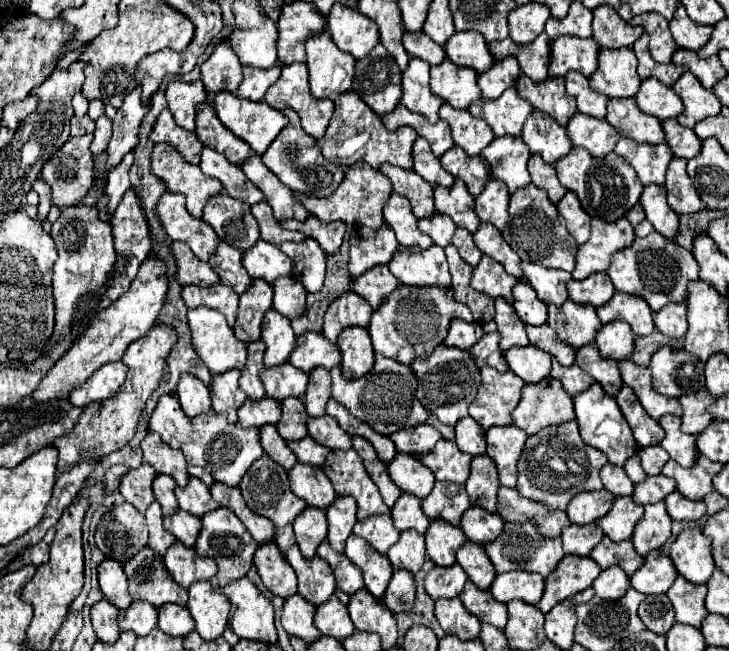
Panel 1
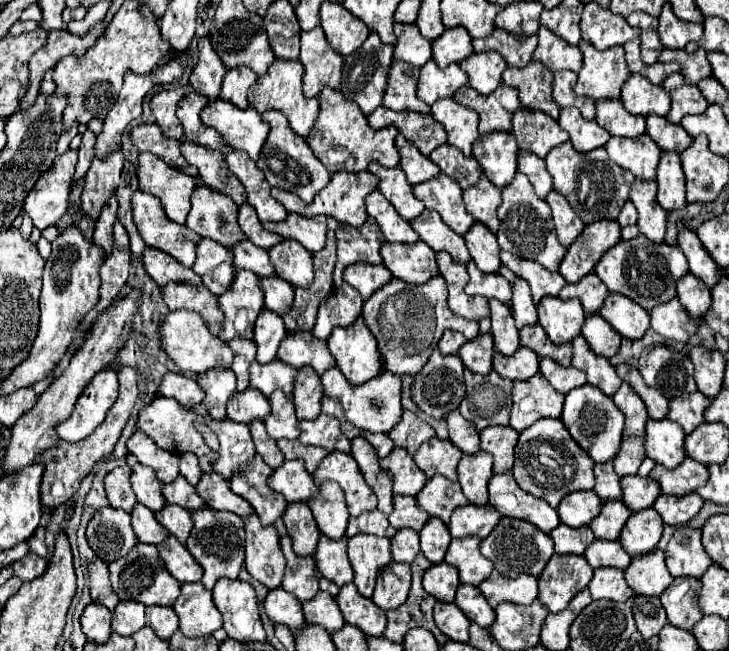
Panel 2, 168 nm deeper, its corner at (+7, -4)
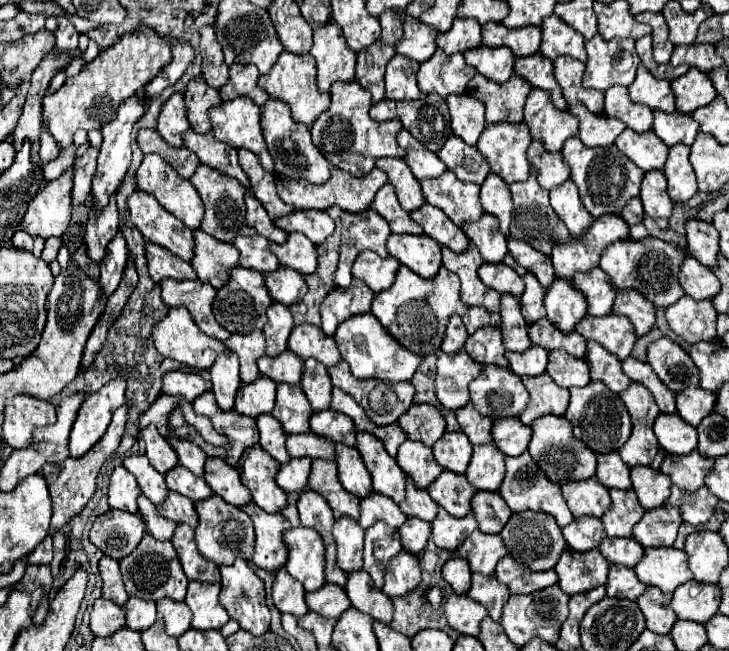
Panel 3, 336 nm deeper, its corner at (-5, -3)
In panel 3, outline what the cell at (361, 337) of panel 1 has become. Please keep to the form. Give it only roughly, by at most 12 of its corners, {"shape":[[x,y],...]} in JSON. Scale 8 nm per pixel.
{"shape":[[370,312],[334,338],[360,380],[410,380],[422,356],[398,346]]}

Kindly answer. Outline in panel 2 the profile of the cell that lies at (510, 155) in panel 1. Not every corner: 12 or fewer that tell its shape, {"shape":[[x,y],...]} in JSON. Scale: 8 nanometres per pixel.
{"shape":[[512,133],[480,135],[472,157],[506,187],[516,173]]}

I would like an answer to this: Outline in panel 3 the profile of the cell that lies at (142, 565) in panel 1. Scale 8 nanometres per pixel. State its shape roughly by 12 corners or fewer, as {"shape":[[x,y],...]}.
{"shape":[[144,534],[120,560],[126,592],[184,600],[188,578],[172,542]]}

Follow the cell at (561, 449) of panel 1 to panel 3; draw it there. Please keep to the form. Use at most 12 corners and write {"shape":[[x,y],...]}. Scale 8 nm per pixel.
{"shape":[[564,416],[532,424],[528,452],[550,482],[588,480],[596,454]]}

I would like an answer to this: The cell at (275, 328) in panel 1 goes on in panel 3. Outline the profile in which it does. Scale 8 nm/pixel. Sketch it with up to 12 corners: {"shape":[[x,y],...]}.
{"shape":[[272,302],[264,326],[266,354],[286,350],[292,332],[288,306]]}

